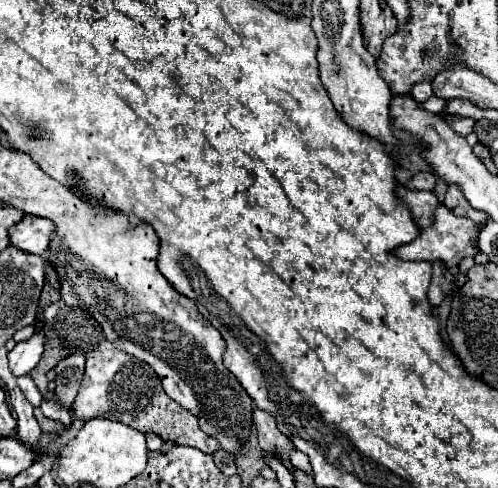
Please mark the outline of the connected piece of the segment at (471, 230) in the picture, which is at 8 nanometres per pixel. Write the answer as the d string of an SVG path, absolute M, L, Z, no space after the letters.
M441 205L441 209L437 209L435 223L429 229L421 229L417 239L397 247L395 253L405 261L445 261L449 267L457 267L465 257L475 257L479 253L477 237L481 227L481 223L475 223L469 217L459 217L453 213L453 209Z

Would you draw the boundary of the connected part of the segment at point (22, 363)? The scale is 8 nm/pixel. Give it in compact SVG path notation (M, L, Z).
M37 329L29 339L15 345L13 351L9 351L9 367L11 371L21 377L27 375L41 359L45 351L45 333L43 329Z

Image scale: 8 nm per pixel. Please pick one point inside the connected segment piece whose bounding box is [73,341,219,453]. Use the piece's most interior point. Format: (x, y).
(116, 385)

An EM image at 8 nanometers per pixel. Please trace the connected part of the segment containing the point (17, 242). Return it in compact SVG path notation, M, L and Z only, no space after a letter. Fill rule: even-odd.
M25 215L17 225L13 225L13 229L9 229L9 239L11 239L11 245L27 253L41 255L49 249L49 243L55 231L57 229L53 221L35 217L35 215Z

